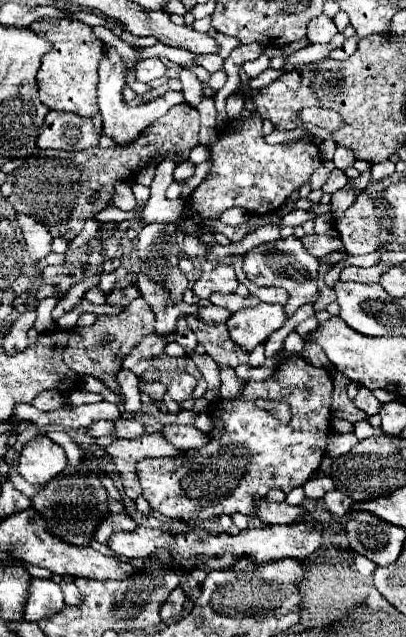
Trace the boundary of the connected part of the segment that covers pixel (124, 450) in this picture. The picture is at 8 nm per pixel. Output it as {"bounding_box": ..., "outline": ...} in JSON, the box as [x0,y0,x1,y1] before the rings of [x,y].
{"bounding_box":[106,433,182,499],"outline":[[[150,433],[142,435],[136,439],[116,439],[112,445],[106,447],[108,455],[114,459],[118,473],[122,475],[126,495],[130,499],[138,499],[142,495],[140,479],[136,473],[136,465],[146,459],[146,457],[180,457],[182,453],[174,447],[168,445],[166,437],[162,433]]]}

